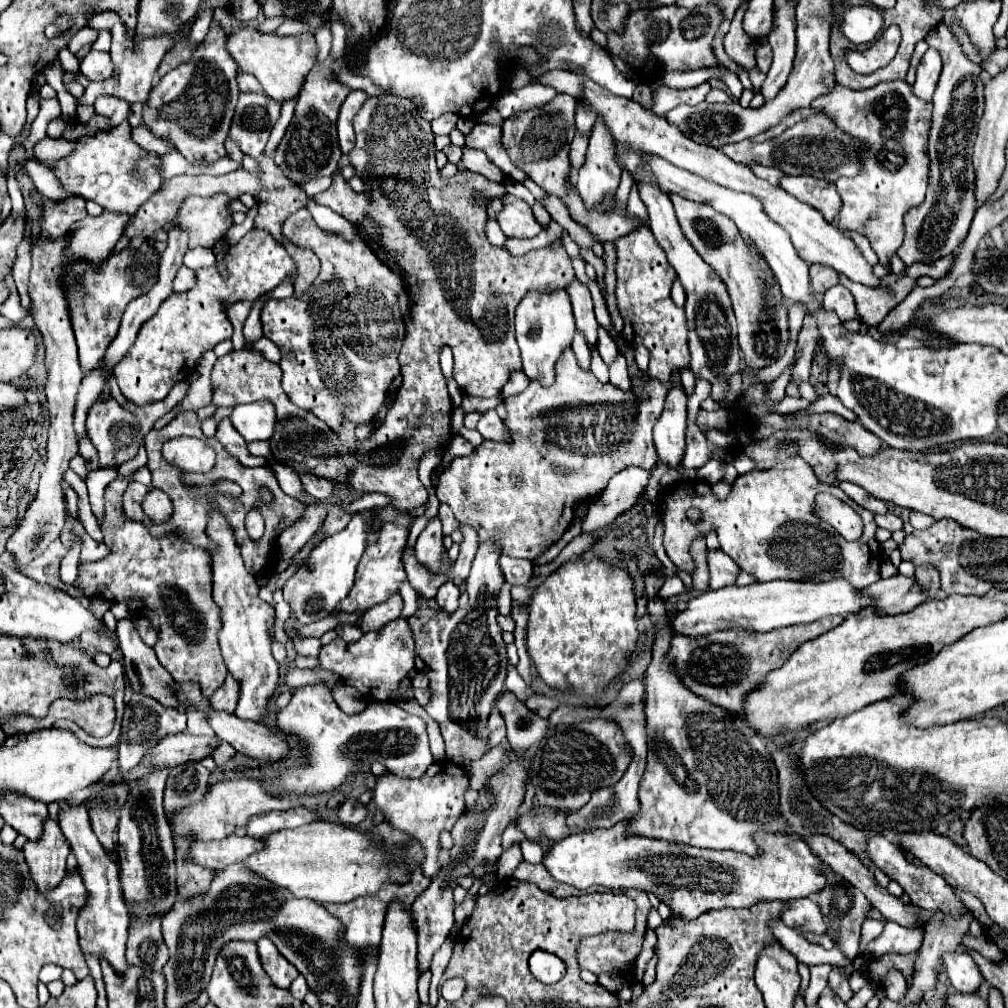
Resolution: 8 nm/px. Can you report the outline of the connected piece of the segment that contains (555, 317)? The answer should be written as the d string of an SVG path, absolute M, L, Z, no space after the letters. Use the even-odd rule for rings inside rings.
M566 292L554 294L528 294L516 308L516 342L522 352L524 374L528 380L538 380L542 386L554 382L554 366L560 354L572 346L574 340L572 304Z

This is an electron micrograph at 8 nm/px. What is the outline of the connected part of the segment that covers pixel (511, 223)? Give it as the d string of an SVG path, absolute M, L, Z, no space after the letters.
M510 194L502 198L502 210L496 214L496 220L508 238L534 238L542 230L530 206Z

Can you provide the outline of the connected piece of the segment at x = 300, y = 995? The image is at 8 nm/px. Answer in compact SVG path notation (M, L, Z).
M298 976L298 978L296 978L294 982L292 982L292 988L290 988L290 994L292 994L294 998L298 998L298 1000L304 1000L306 992L308 992L308 984L306 984L306 980L304 980L302 976Z

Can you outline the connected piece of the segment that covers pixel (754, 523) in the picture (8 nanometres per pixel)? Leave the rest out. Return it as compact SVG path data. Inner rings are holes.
M790 444L788 448L780 448L778 452L778 466L770 468L770 470L752 470L744 476L738 476L732 492L726 500L718 500L712 494L712 486L708 482L700 482L698 478L694 480L678 480L674 486L666 488L660 500L660 508L662 508L662 524L664 524L664 550L668 554L668 558L674 562L674 566L678 570L684 572L694 572L694 560L690 558L690 542L706 536L708 532L716 532L718 540L720 540L720 548L724 554L728 554L736 564L740 564L740 568L752 576L756 576L760 582L764 580L832 580L834 576L842 576L846 580L850 580L850 584L854 586L870 586L880 578L880 544L874 538L876 532L876 522L872 512L864 510L862 506L858 506L854 502L854 510L860 512L862 520L864 520L864 534L860 540L856 542L846 542L842 536L838 536L834 532L834 528L830 528L826 522L822 522L820 518L814 516L812 512L812 504L814 504L814 496L818 492L828 492L828 494L838 494L844 502L850 502L850 498L846 498L846 494L836 488L836 486L828 486L824 482L820 482L814 474L814 470L796 456L798 446ZM688 508L700 508L704 512L704 516L708 516L708 522L704 524L692 524L686 516Z

